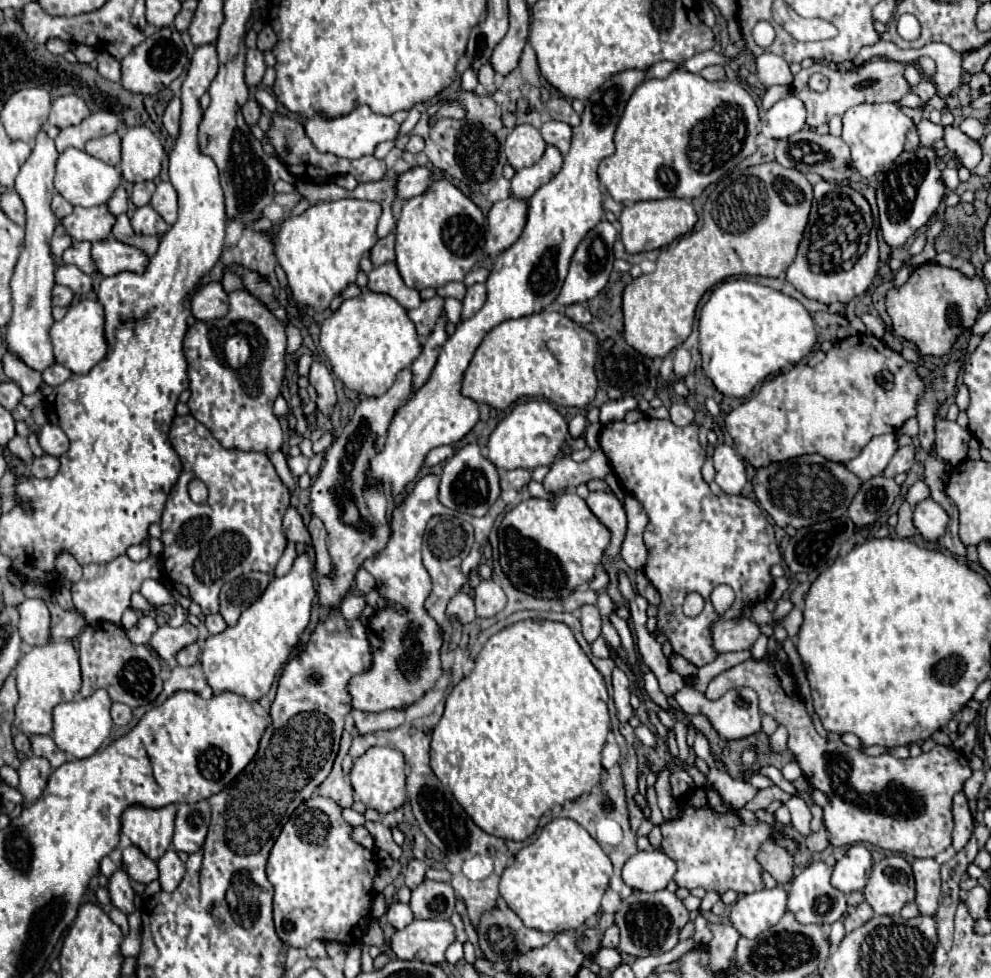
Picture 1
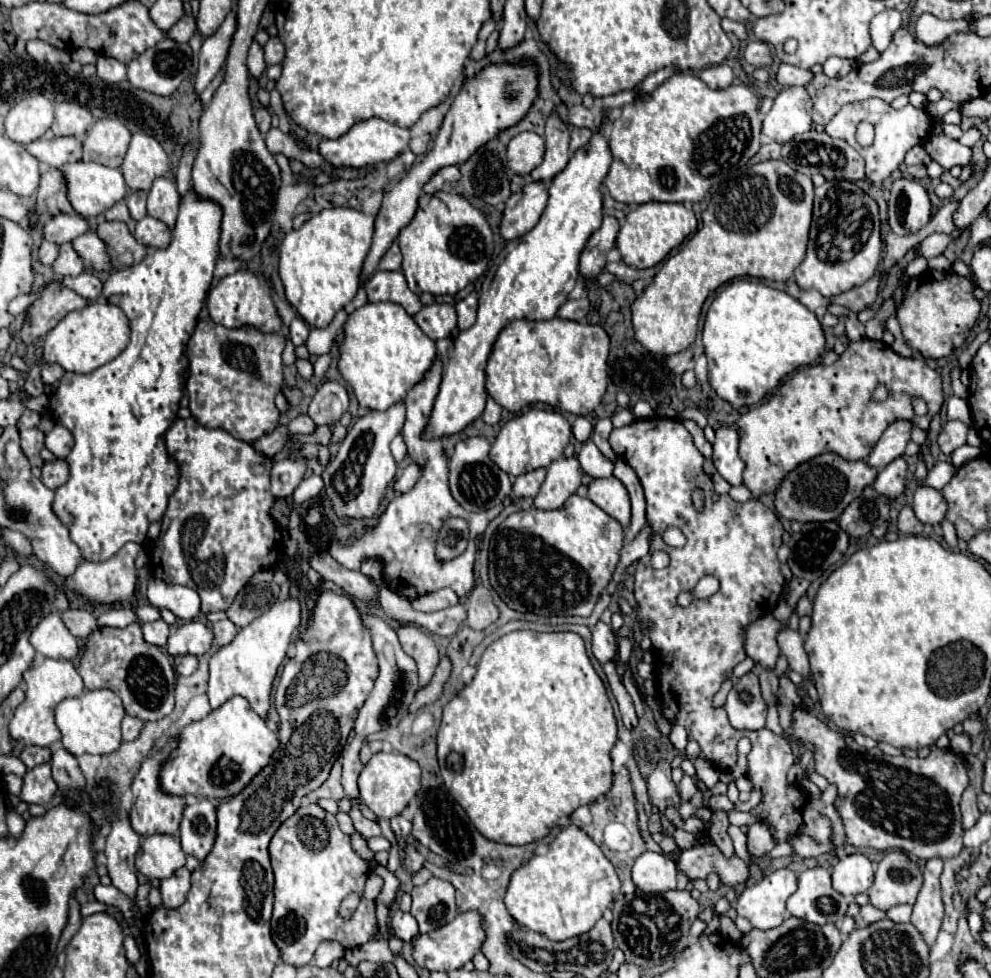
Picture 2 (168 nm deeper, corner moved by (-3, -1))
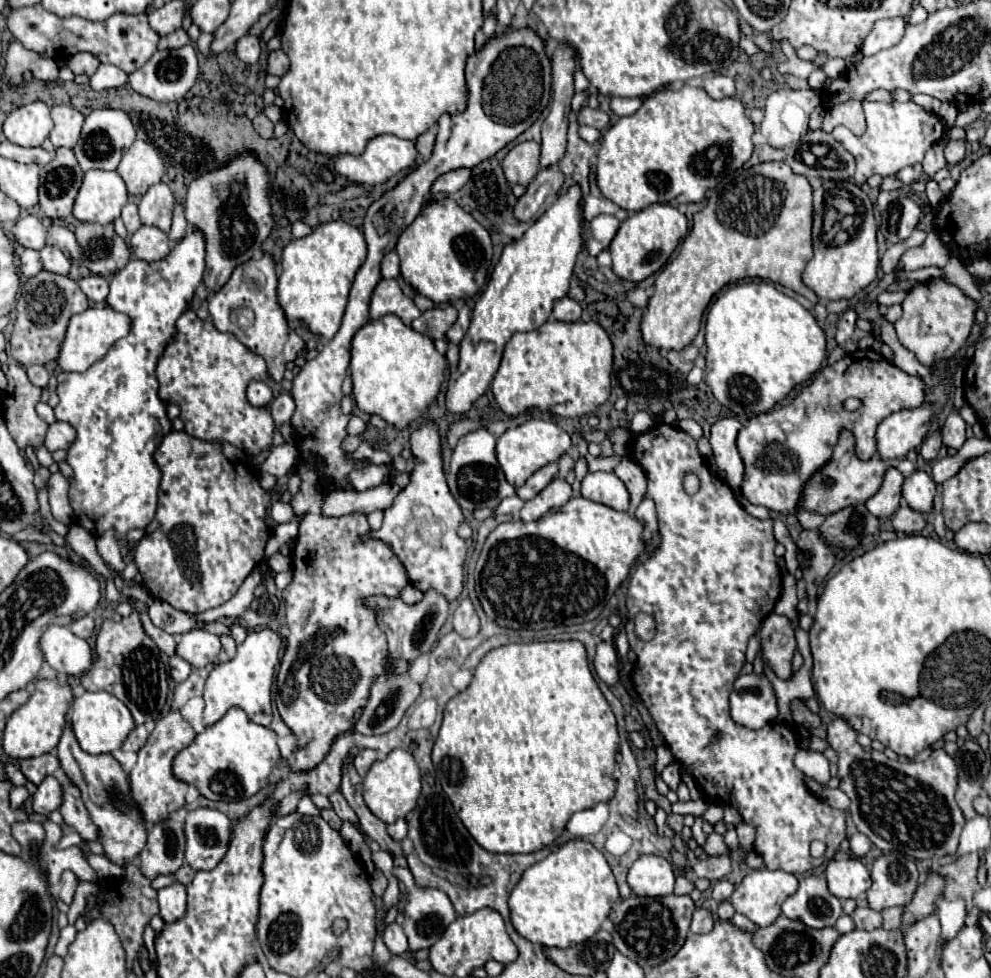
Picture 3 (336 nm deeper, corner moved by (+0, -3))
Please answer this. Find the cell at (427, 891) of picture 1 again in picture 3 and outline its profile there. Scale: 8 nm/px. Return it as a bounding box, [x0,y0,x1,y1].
[393,867,457,953]

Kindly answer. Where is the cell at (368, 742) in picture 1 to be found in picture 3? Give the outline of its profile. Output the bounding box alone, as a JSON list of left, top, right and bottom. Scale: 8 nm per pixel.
[353,749,377,777]

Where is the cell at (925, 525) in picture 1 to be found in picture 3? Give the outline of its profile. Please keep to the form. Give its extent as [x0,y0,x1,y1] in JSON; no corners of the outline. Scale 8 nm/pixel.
[903,471,935,513]

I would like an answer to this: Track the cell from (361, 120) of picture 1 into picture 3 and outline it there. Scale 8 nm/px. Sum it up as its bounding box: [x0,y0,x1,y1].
[335,135,417,187]

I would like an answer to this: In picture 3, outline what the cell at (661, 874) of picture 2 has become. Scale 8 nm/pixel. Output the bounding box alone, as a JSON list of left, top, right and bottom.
[627,855,673,897]

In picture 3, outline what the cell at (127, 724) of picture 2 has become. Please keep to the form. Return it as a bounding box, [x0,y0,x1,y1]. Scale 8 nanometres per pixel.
[121,725,149,753]

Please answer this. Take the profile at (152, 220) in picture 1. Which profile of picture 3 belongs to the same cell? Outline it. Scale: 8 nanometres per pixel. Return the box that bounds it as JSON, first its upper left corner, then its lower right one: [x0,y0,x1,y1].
[131,225,171,261]

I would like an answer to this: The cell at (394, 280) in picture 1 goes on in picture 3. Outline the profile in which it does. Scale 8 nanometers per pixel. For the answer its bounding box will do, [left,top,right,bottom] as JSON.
[371,279,421,325]

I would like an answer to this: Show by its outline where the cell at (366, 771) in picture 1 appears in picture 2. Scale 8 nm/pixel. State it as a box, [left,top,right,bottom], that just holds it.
[358,753,420,819]

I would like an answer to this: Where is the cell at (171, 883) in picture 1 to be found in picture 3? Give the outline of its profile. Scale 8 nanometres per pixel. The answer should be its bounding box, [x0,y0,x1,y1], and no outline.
[159,883,187,923]

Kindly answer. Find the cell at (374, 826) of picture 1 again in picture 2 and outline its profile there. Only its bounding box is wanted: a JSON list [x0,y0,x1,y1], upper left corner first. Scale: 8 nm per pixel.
[350,807,382,839]

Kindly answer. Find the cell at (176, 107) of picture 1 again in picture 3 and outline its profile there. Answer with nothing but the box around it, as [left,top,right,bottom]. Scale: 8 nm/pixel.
[169,205,189,243]

